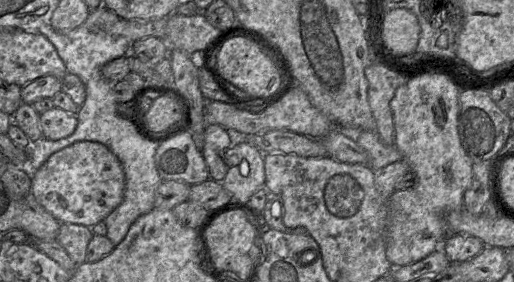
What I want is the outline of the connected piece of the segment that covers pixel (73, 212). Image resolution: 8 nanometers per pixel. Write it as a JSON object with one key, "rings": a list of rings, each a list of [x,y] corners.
{"rings":[[[78,141],[53,153],[42,166],[31,172],[31,193],[37,202],[60,223],[92,228],[104,221],[123,201],[125,174],[117,156],[105,145],[93,141]]]}

